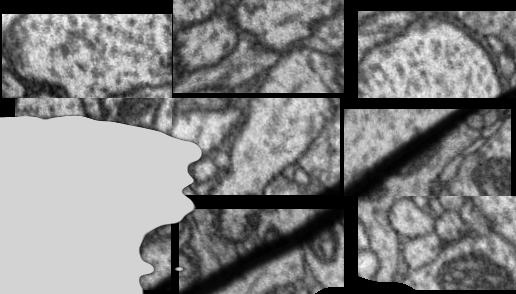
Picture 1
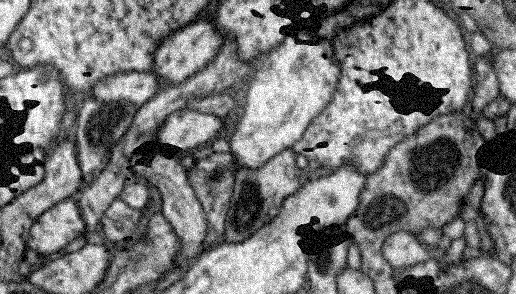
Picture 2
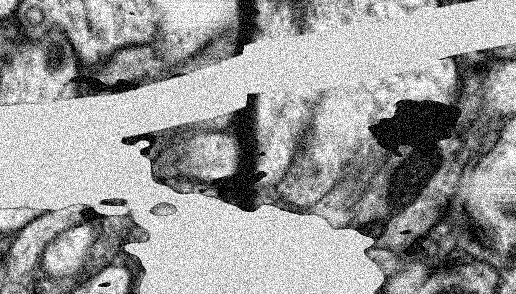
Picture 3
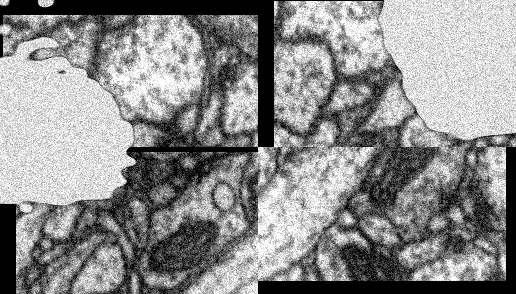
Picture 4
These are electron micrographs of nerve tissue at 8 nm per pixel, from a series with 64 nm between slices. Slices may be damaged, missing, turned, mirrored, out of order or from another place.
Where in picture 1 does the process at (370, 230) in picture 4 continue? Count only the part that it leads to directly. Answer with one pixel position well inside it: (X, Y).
(407, 219)

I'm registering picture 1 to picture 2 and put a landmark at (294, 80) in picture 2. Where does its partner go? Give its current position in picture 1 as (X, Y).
(303, 86)

